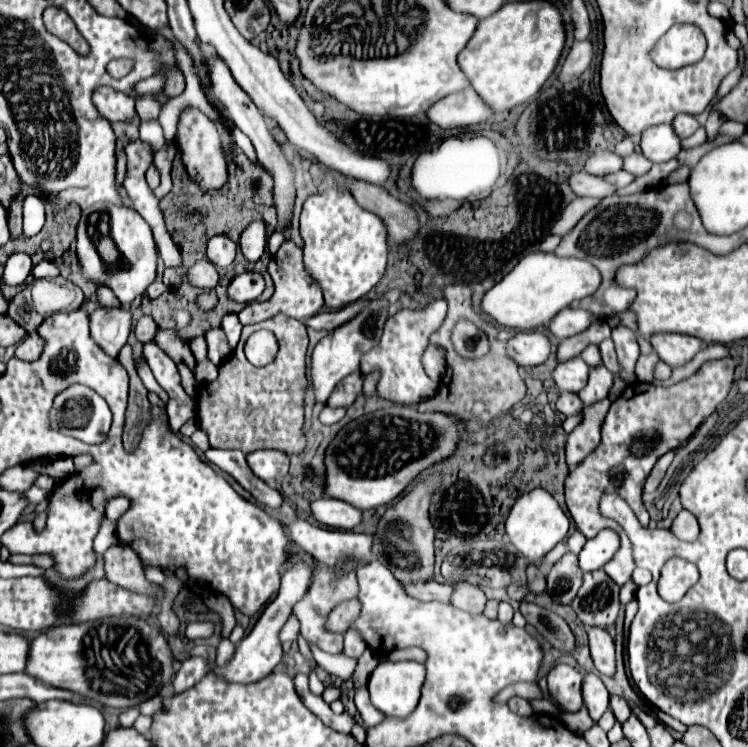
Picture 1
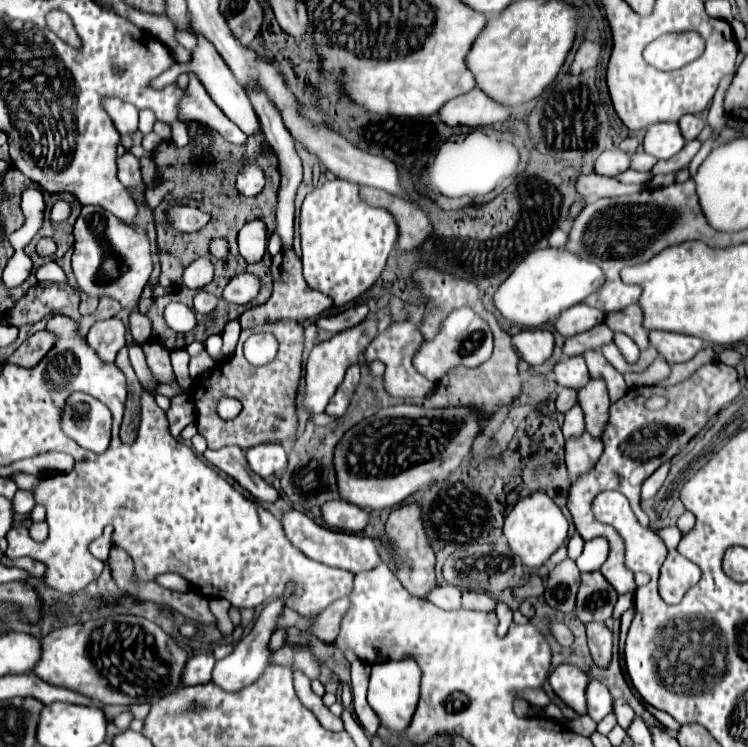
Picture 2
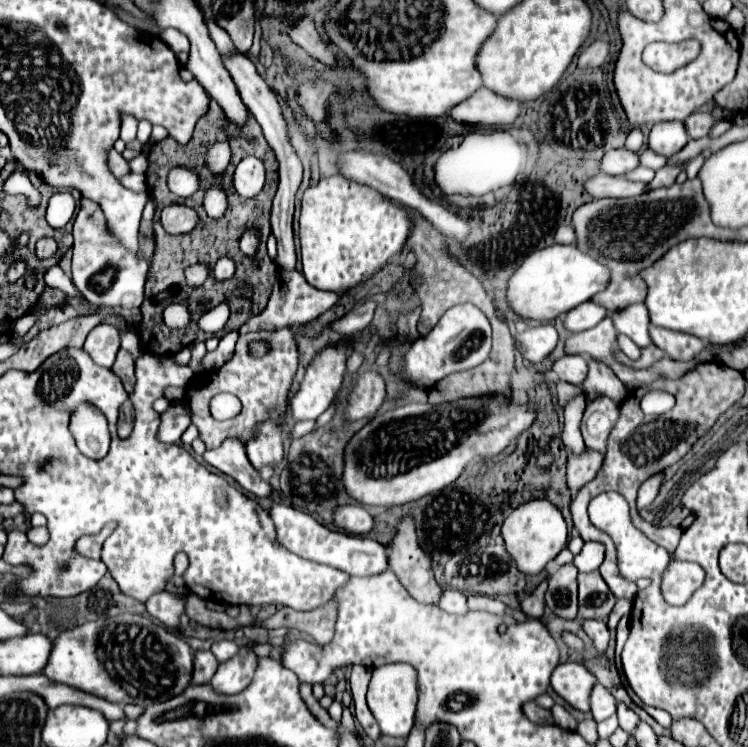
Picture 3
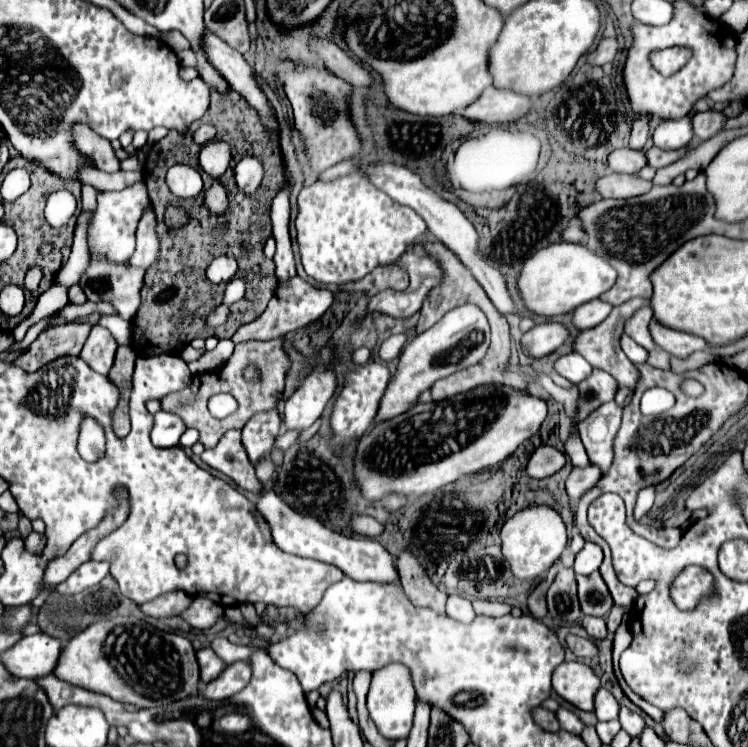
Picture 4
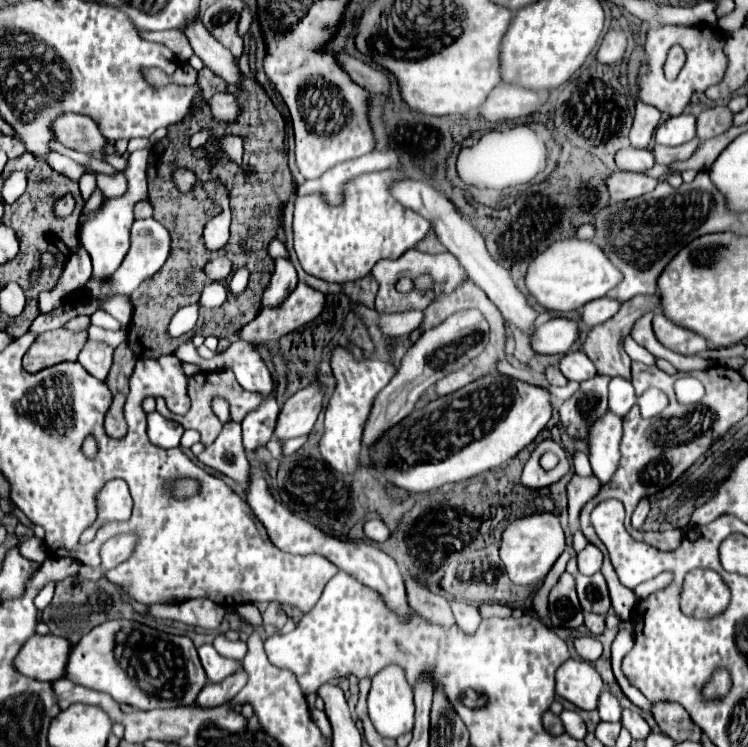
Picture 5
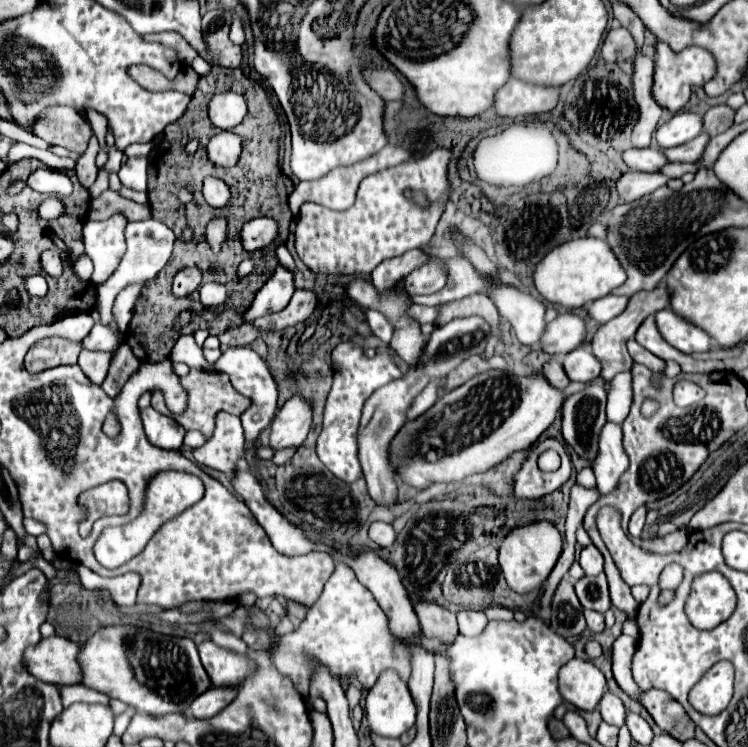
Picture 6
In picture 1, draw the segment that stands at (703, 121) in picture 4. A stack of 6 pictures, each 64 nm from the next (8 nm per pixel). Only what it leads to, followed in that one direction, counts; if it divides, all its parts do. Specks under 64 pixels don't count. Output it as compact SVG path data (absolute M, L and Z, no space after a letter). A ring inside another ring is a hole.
M678 114L674 120L672 120L672 128L676 132L678 138L688 138L692 136L696 130L698 130L698 122L694 116L688 116L688 114Z

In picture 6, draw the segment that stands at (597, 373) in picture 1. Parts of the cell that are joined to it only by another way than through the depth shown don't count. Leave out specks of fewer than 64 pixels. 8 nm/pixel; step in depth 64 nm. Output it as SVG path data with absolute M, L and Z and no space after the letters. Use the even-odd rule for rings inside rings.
M606 422L598 436L598 454L592 460L592 470L596 474L596 488L600 490L600 494L612 492L626 468L628 468L628 456L622 448L622 426Z

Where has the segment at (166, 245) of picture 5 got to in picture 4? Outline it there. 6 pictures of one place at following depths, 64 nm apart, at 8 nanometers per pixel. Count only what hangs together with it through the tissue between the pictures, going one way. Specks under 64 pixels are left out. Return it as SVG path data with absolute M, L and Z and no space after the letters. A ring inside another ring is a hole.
M148 210L140 218L140 224L136 230L136 252L128 262L132 266L140 266L148 270L158 260L158 250L160 250L160 244L156 234L156 216L152 210Z

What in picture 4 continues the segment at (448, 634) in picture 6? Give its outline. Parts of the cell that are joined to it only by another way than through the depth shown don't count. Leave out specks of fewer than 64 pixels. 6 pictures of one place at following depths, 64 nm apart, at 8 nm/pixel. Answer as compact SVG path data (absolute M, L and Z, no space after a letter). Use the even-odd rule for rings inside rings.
M402 550L400 556L396 556L396 570L400 576L400 584L412 604L422 608L432 608L440 614L444 612L446 592L434 586L434 582L430 580L426 568L420 564L416 554L412 554L410 550Z

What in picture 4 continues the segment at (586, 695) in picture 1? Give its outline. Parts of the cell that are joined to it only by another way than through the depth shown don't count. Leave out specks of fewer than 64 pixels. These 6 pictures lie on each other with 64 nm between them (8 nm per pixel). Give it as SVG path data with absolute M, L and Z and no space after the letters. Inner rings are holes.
M600 688L594 696L594 712L596 712L596 718L598 720L612 720L612 718L618 718L618 702L616 698L606 690L606 688Z

